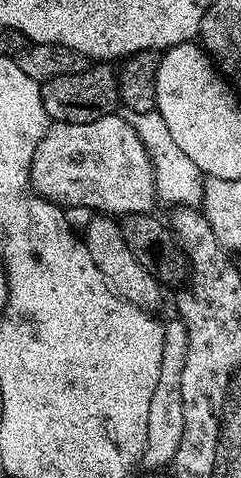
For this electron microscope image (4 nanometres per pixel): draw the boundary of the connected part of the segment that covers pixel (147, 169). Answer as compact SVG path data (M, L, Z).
M111 114L96 118L96 122L83 124L51 123L46 136L38 143L34 157L28 169L30 180L34 183L33 191L39 196L53 200L59 206L84 206L94 214L105 214L115 218L136 214L137 212L153 213L154 199L159 195L154 185L154 167L150 161L144 142L136 134L125 115Z

